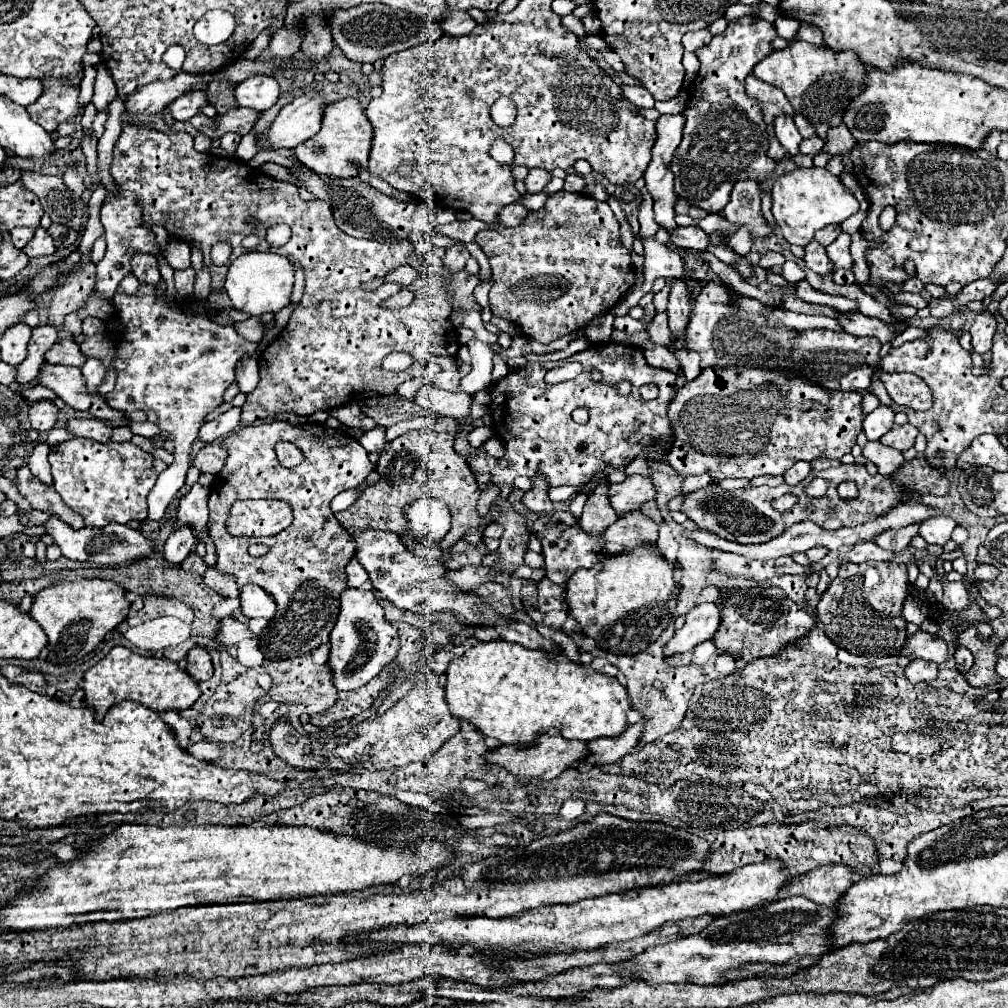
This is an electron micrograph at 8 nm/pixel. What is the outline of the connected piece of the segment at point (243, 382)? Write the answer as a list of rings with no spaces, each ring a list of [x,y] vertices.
[[[254,357],[242,359],[236,367],[236,383],[240,387],[240,393],[252,393],[258,385],[258,361]]]

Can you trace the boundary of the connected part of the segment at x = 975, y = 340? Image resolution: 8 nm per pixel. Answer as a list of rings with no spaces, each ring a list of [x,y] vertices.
[[[986,309],[982,313],[976,315],[974,323],[970,325],[970,335],[972,335],[972,347],[976,353],[984,355],[990,351],[992,347],[992,337],[996,331],[996,319],[992,317],[992,313]]]

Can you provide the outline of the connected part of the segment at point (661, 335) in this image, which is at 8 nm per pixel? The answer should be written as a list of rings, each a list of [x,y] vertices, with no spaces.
[[[656,313],[652,323],[648,325],[648,333],[650,333],[650,341],[656,345],[668,345],[670,341],[670,329],[666,323],[666,313]]]

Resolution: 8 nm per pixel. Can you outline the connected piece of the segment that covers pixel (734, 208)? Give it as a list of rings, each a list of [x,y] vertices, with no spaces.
[[[742,179],[732,189],[732,199],[724,209],[724,217],[736,225],[746,225],[760,239],[766,239],[774,229],[766,223],[760,211],[760,189],[754,179]]]

